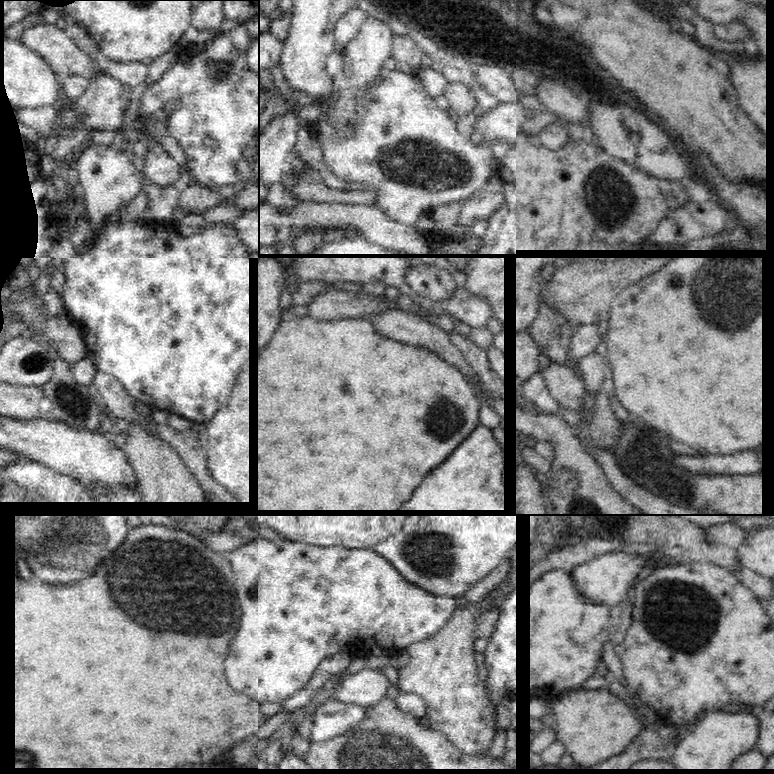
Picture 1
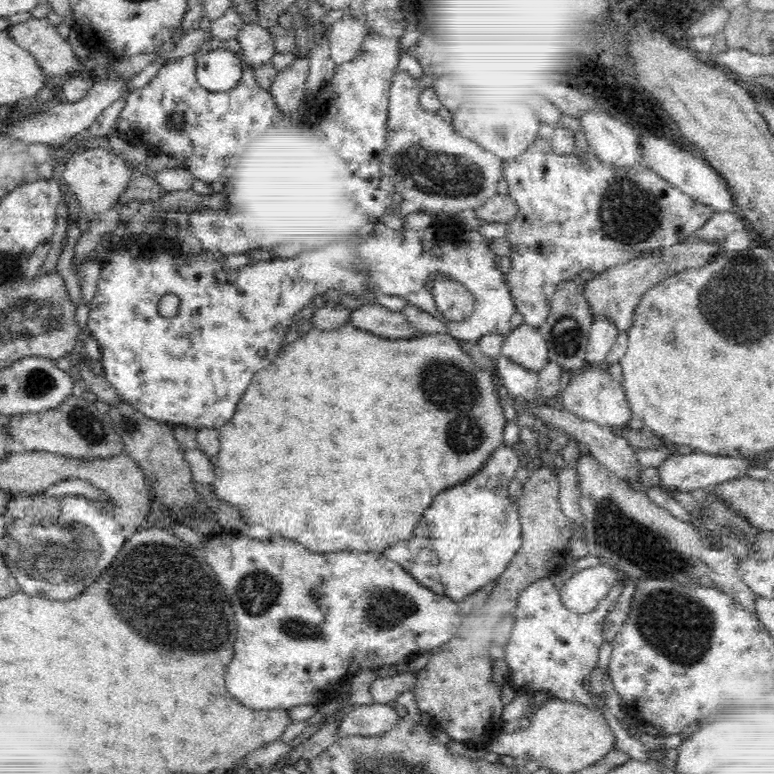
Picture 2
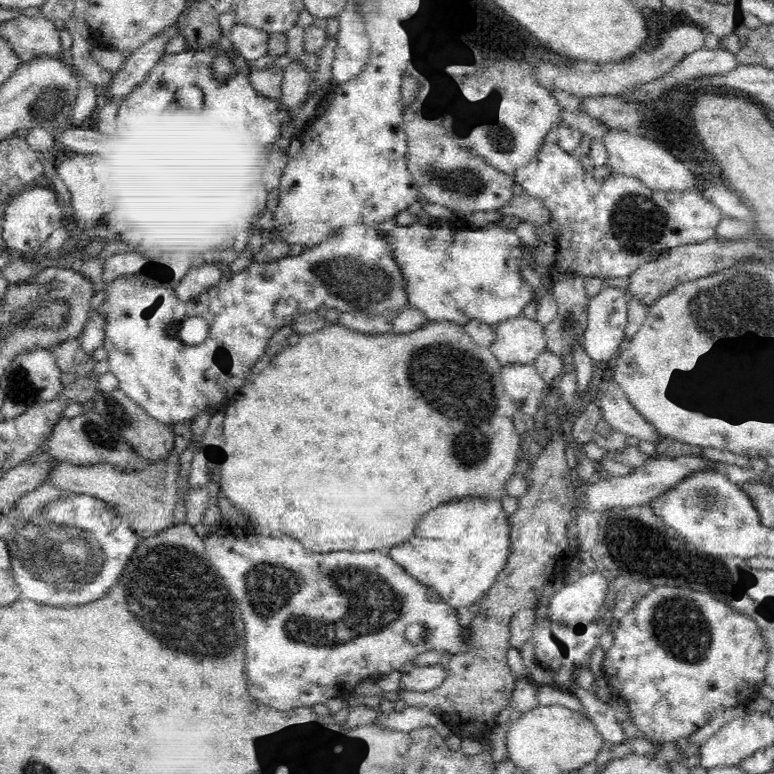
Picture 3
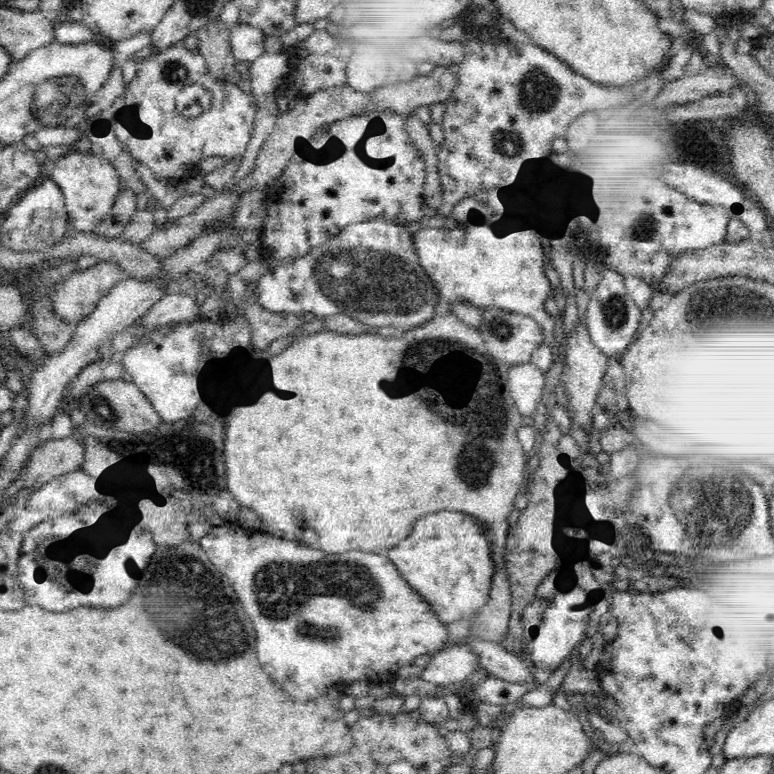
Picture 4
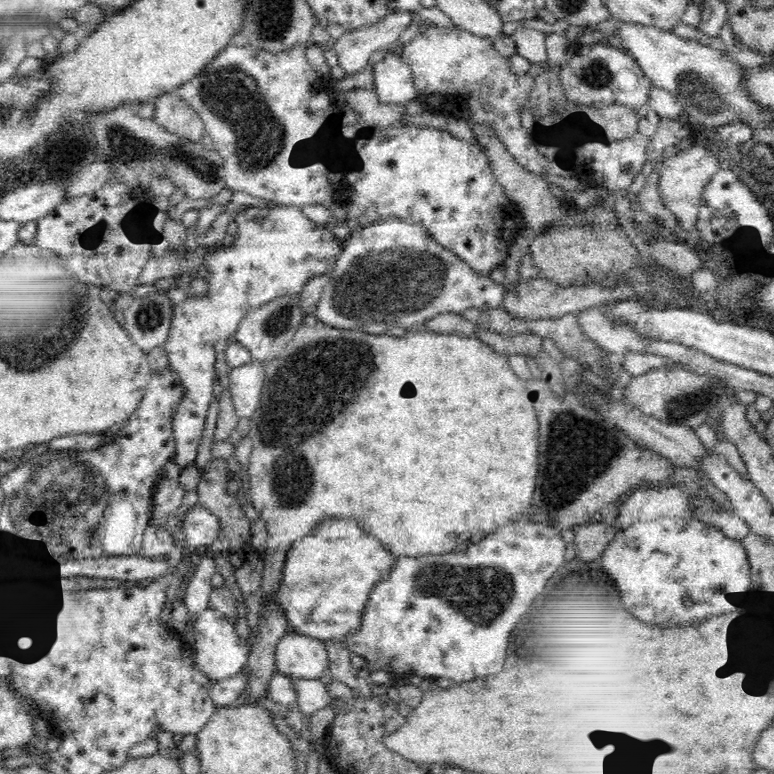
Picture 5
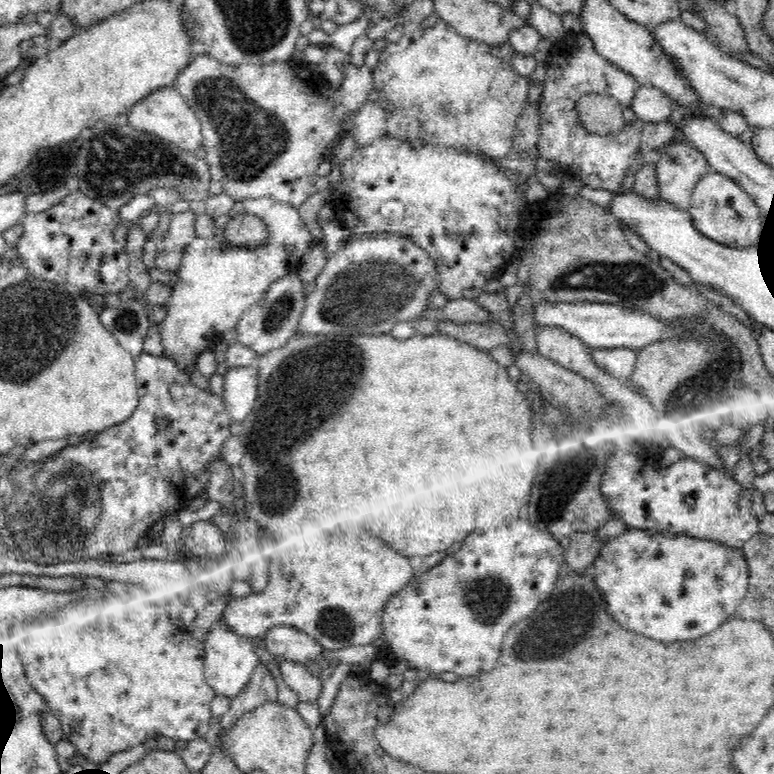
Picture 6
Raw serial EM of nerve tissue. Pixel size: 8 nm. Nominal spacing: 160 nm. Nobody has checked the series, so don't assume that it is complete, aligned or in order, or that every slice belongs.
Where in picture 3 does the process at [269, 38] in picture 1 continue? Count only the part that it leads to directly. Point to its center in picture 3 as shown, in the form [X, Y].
[251, 43]

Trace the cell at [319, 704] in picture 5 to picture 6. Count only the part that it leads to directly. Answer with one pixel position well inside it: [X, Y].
[309, 689]

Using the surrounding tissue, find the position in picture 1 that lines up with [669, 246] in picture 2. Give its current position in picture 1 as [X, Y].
[661, 238]

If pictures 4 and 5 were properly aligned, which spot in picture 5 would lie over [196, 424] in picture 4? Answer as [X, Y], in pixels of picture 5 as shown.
[577, 424]

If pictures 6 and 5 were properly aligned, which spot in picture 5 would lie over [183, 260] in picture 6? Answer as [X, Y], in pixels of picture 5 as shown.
[190, 258]

